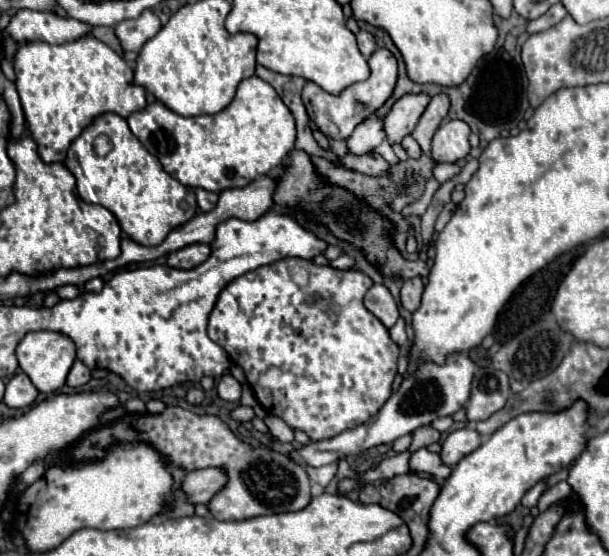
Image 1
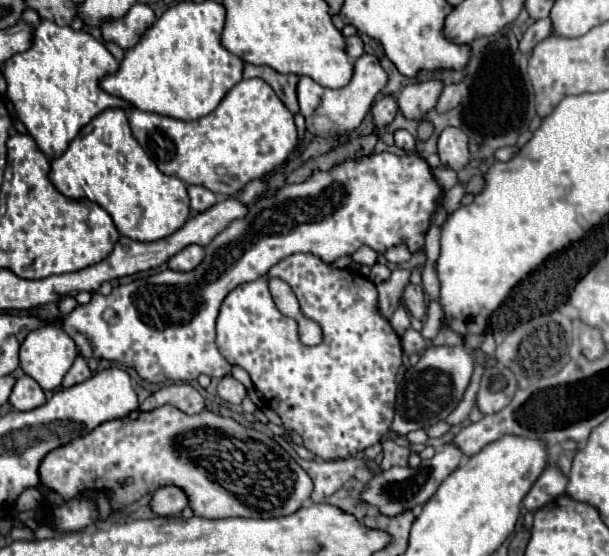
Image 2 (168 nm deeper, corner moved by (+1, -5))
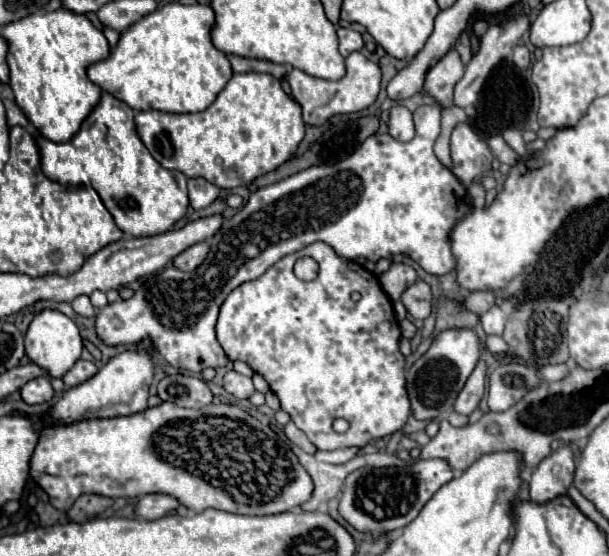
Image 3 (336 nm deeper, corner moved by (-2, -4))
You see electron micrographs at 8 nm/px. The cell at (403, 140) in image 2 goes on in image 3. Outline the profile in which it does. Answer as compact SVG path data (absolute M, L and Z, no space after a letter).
M393 104L389 110L389 134L401 142L409 142L415 136L413 114L399 104Z

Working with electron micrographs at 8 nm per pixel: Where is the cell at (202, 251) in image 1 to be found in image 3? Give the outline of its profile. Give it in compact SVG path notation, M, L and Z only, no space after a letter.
M207 242L193 244L193 246L189 246L185 252L181 252L173 260L173 266L179 268L179 270L183 270L183 272L193 272L207 258L207 252L209 252L209 244Z

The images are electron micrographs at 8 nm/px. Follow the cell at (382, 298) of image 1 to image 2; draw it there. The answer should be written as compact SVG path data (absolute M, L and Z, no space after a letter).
M396 269L392 271L392 277L378 285L378 311L382 317L390 319L394 309L400 305L400 297L404 287L408 285L411 271L408 269Z

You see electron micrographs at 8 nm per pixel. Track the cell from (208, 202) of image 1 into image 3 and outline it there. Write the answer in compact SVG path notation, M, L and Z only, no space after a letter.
M191 178L189 180L189 204L195 210L207 208L209 204L215 202L215 198L219 196L219 188L211 182L207 182L205 178Z

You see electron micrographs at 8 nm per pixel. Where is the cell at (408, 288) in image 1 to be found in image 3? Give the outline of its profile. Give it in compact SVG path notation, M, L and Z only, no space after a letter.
M417 280L401 294L401 302L413 318L427 318L431 314L431 288L423 280Z

